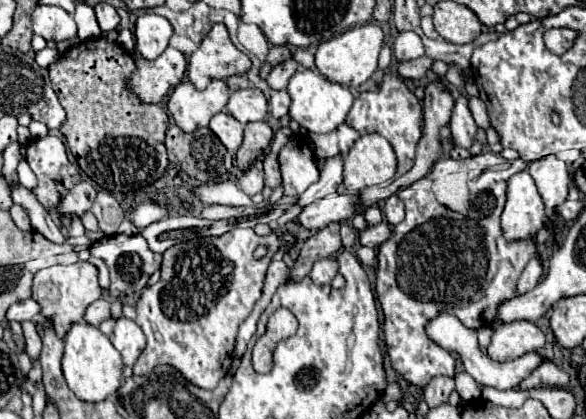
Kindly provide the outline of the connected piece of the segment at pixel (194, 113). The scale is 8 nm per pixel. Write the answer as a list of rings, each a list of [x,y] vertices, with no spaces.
[[[214,79],[204,91],[198,91],[190,81],[184,81],[168,95],[168,111],[184,133],[208,127],[208,121],[228,103],[230,91],[226,81]]]

